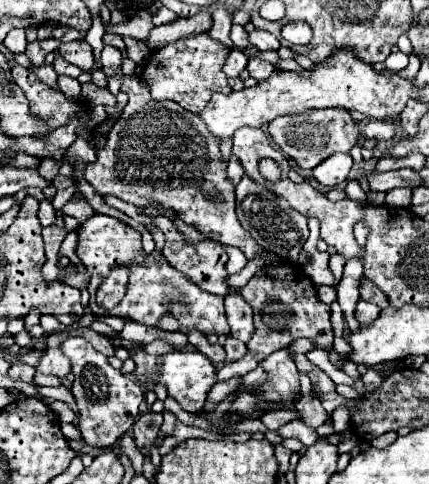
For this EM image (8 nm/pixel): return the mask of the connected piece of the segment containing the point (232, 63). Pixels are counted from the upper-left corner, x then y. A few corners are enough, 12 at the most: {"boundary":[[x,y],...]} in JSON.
{"boundary":[[239,49],[229,53],[223,65],[227,77],[237,77],[245,65],[247,55]]}

